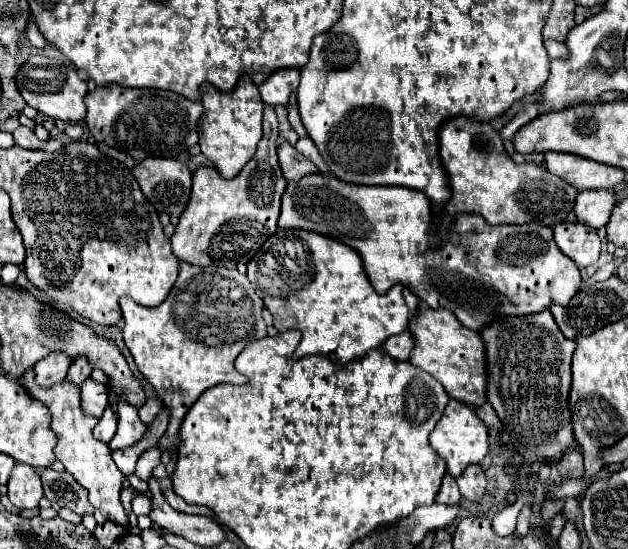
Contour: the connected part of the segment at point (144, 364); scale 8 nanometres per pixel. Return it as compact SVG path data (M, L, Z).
M181 263L179 279L159 307L137 305L131 297L121 297L119 305L123 311L123 341L145 381L153 385L171 413L167 433L157 447L175 449L181 421L205 389L219 383L247 383L247 377L235 369L233 361L245 345L267 337L267 327L261 319L263 301L237 269Z

